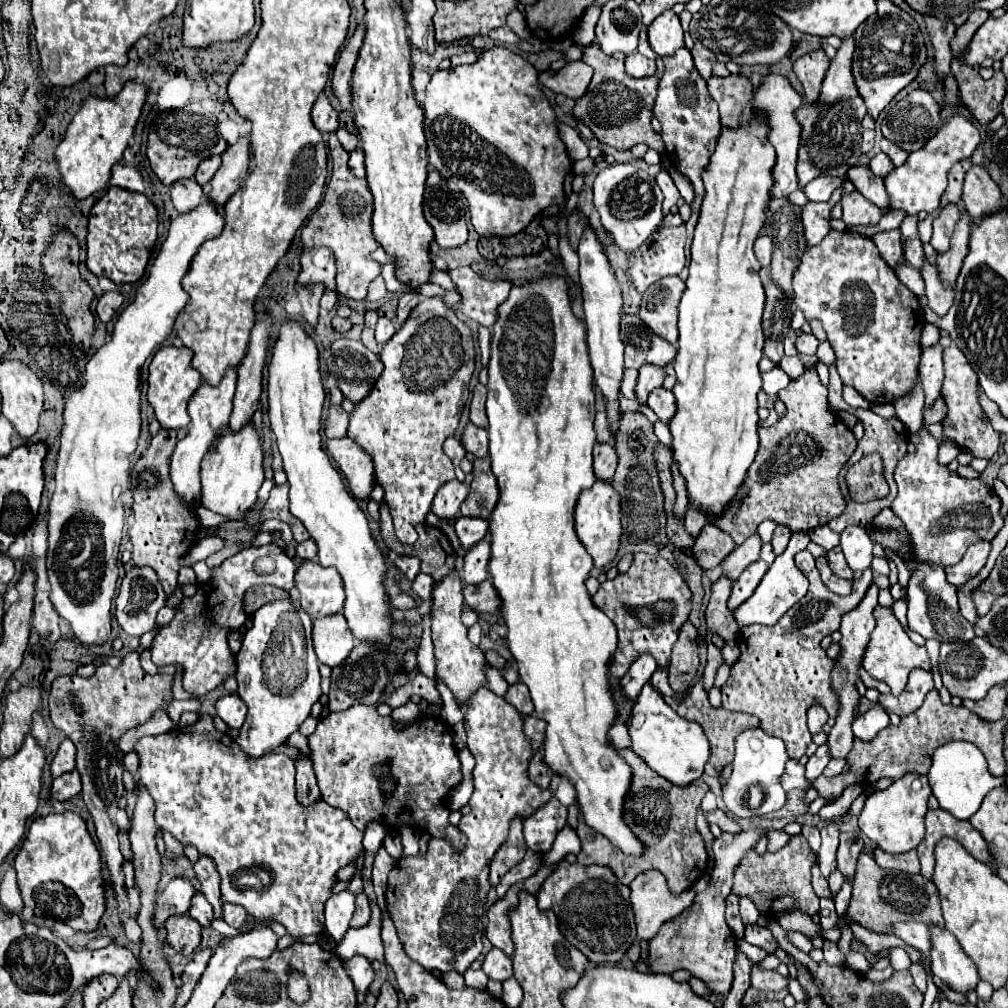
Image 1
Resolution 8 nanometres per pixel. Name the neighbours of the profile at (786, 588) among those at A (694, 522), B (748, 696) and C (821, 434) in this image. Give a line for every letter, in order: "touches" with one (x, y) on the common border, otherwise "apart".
A: apart
B: touches (795, 603)
C: touches (800, 531)

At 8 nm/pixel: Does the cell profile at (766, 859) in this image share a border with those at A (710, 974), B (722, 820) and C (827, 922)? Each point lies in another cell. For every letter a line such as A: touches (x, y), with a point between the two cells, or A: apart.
A: touches (737, 865)
B: apart
C: touches (819, 905)

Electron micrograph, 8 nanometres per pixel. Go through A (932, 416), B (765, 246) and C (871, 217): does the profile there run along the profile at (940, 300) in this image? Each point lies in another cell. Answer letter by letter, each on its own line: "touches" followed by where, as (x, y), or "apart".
A: apart
B: apart
C: apart

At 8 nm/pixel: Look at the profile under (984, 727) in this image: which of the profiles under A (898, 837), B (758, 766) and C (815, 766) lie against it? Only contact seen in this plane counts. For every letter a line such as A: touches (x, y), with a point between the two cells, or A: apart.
A: touches (910, 771)
B: touches (782, 775)
C: touches (807, 777)

